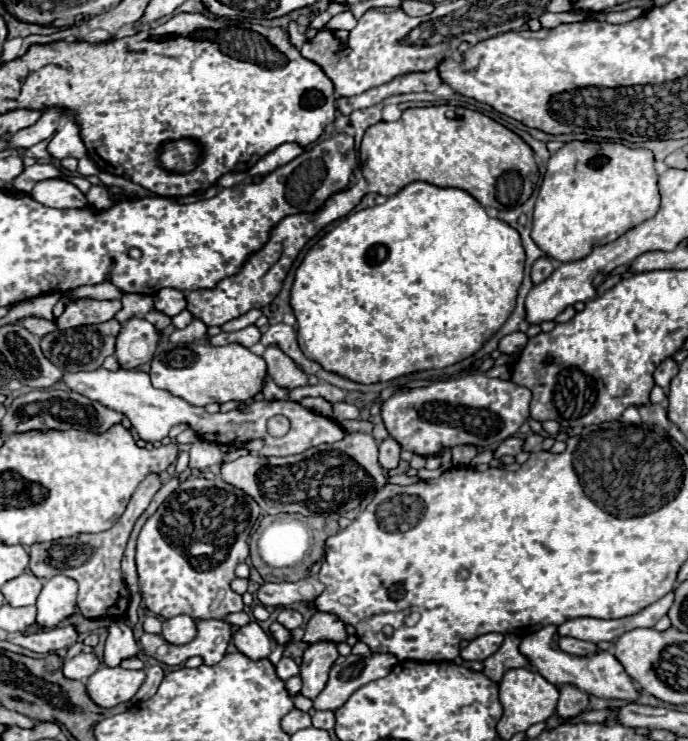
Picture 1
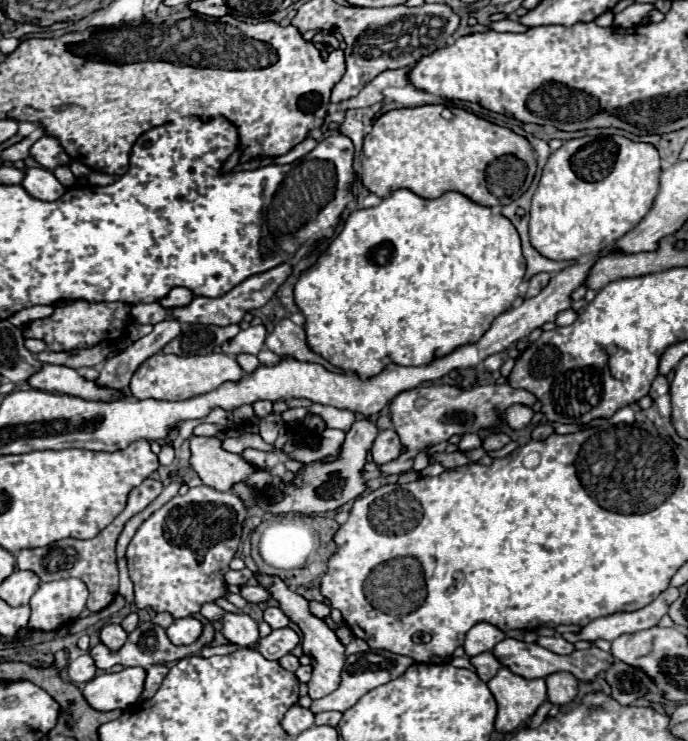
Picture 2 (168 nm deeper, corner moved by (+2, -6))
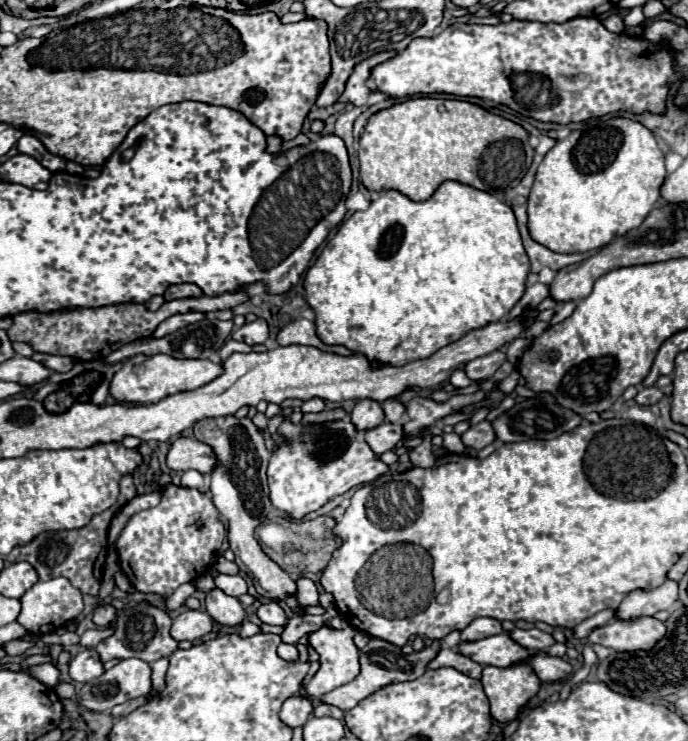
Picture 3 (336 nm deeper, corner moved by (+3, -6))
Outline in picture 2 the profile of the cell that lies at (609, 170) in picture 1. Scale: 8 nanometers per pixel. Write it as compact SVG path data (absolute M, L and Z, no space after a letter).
M604 128L604 134L582 136L566 140L556 152L550 154L542 170L542 178L532 196L530 208L530 242L546 258L552 260L578 260L586 254L600 254L606 246L614 244L630 232L652 208L658 192L660 156L648 142L634 142L616 128Z

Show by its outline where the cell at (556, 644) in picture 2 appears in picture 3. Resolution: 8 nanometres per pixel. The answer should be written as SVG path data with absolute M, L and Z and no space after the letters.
M515 628L511 634L509 634L515 642L519 642L521 646L529 648L529 650L547 650L555 644L555 638L547 632L541 632L537 628L531 628L531 630L519 630Z

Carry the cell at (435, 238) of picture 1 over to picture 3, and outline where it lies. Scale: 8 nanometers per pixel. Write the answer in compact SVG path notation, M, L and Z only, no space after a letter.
M449 180L449 182L443 182L439 186L439 190L425 202L415 202L397 190L387 190L375 202L371 202L371 206L367 210L355 212L351 218L347 218L339 226L337 234L327 242L323 252L317 256L315 264L307 270L303 288L305 288L305 300L315 312L315 328L317 328L319 340L327 346L341 344L355 354L363 354L371 362L371 366L377 368L377 366L387 366L387 364L389 366L401 366L401 364L405 366L409 362L429 358L433 352L463 338L471 330L477 330L477 328L487 326L489 322L501 320L521 300L527 274L529 274L529 258L523 250L523 242L521 242L521 236L517 230L513 210L489 192L481 192L481 190L471 188L467 184Z

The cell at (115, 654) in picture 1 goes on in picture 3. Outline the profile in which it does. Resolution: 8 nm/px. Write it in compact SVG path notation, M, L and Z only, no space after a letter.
M99 606L99 608L95 608L93 622L97 626L109 626L113 620L115 620L115 608L113 606Z

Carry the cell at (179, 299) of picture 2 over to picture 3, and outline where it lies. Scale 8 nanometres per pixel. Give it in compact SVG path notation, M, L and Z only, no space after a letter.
M175 284L169 286L163 294L165 300L179 300L179 298L191 298L191 296L201 296L201 288L197 288L195 284Z

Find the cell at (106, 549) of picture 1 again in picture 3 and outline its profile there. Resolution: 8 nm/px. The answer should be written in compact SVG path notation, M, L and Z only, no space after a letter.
M123 476L121 478L121 494L117 504L113 504L113 508L97 514L85 528L79 530L65 530L65 532L43 532L41 536L37 536L35 540L31 540L25 546L17 546L11 550L11 554L7 556L9 562L29 562L41 580L51 580L53 576L65 576L71 580L73 586L77 586L83 594L91 594L97 596L99 588L101 588L101 564L99 564L99 554L93 556L95 552L99 552L93 546L85 546L85 544L95 544L101 546L105 544L105 554L107 554L107 530L109 524L113 520L113 516L129 502L137 496L137 486L133 484L131 476Z

